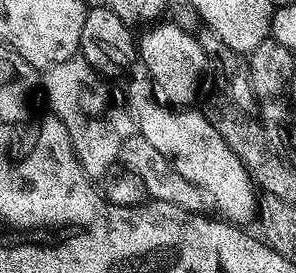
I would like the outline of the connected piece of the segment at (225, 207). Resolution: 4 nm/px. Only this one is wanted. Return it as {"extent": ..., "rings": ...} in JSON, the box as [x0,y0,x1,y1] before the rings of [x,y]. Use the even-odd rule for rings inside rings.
{"extent":[123,70,259,225],"rings":[[[134,70],[132,75],[133,80],[123,90],[123,98],[137,123],[137,134],[147,137],[147,141],[151,141],[151,145],[155,145],[155,149],[159,149],[159,153],[171,161],[175,173],[187,177],[187,181],[199,185],[199,189],[209,194],[212,206],[217,206],[228,222],[234,225],[249,225],[245,223],[252,219],[254,222],[259,215],[258,188],[243,161],[239,161],[239,157],[231,153],[227,141],[219,137],[215,125],[211,125],[211,121],[207,121],[200,110],[164,107],[153,96],[153,83],[144,70]]]}

